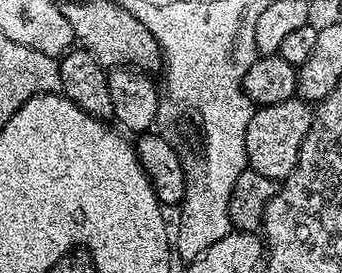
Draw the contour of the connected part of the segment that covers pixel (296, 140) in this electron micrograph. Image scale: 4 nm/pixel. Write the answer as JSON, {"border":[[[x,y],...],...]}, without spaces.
{"border":[[[301,99],[272,103],[255,108],[246,132],[246,163],[260,175],[268,175],[276,183],[281,182],[296,167],[300,147],[312,127],[314,109]]]}

